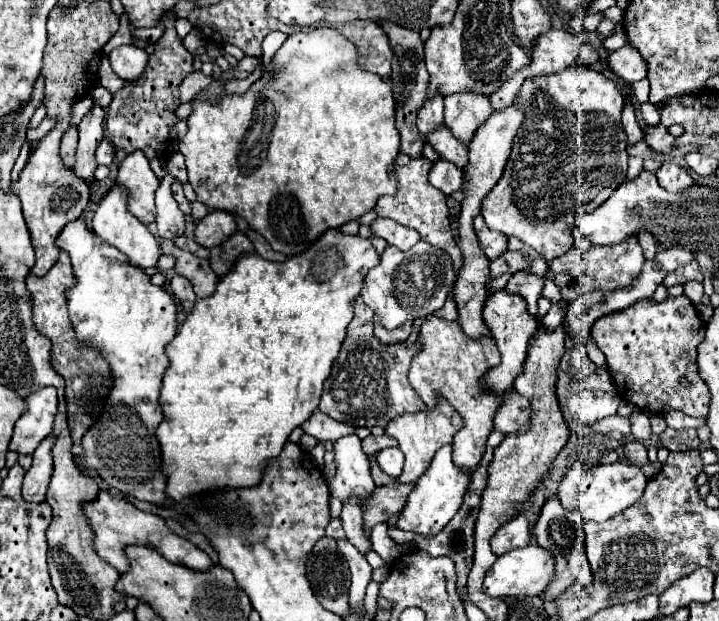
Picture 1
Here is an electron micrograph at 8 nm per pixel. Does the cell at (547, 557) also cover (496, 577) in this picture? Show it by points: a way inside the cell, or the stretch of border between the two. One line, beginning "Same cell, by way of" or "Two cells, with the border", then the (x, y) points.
Same cell, by way of (522, 566)

